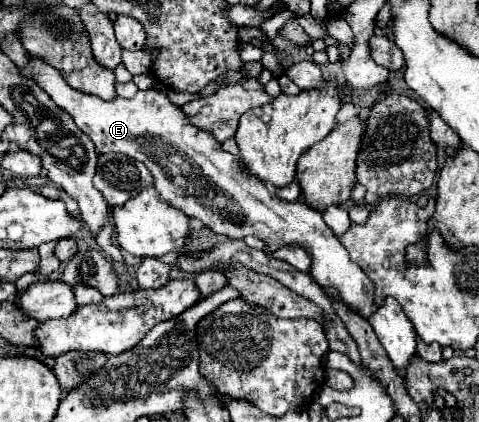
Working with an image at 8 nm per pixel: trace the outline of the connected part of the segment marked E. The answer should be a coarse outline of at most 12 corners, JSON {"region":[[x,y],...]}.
{"region":[[31,54],[19,72],[163,202],[235,240],[303,246],[369,318],[373,282],[321,212],[283,202],[151,88],[101,100]]}

